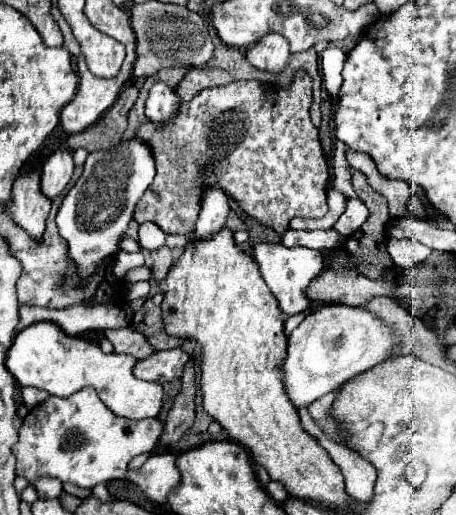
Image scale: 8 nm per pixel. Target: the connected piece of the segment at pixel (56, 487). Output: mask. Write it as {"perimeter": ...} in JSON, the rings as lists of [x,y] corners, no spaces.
{"perimeter":[[[49,477],[37,479],[37,483],[33,483],[33,487],[37,489],[37,493],[39,493],[41,499],[57,499],[59,493],[63,491],[61,481],[57,481],[57,479],[53,479],[53,477],[51,477],[51,479],[49,479]]]}

